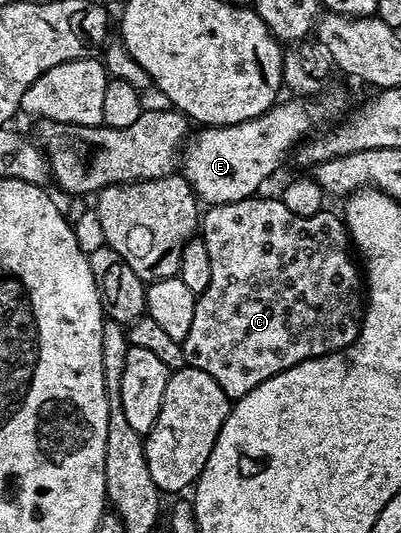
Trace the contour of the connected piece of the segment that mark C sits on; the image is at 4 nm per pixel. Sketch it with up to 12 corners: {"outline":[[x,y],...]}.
{"outline":[[212,204],[181,342],[232,401],[357,338],[347,225]]}

